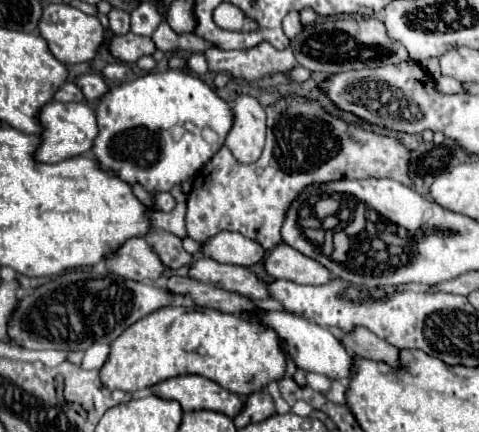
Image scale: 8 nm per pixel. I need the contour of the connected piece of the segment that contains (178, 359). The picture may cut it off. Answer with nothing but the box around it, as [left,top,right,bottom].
[100,307,286,397]

